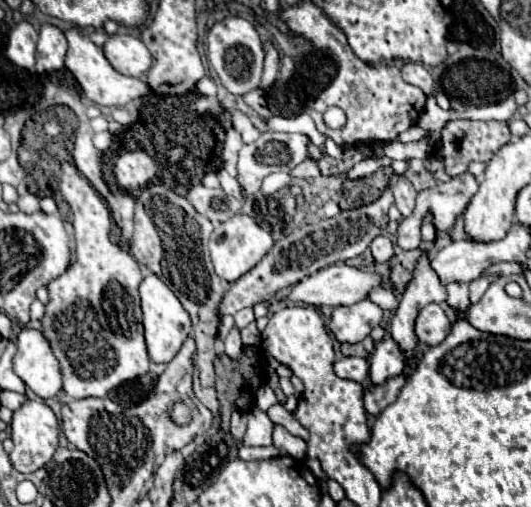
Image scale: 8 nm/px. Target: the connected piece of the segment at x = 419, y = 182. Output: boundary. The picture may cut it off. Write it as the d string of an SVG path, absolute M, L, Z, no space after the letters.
M424 158L408 160L408 168L406 168L406 172L404 172L402 176L404 176L406 180L410 180L410 184L412 184L414 188L418 188L418 192L436 186L436 178L434 178L434 174L426 168L426 160L424 160Z

